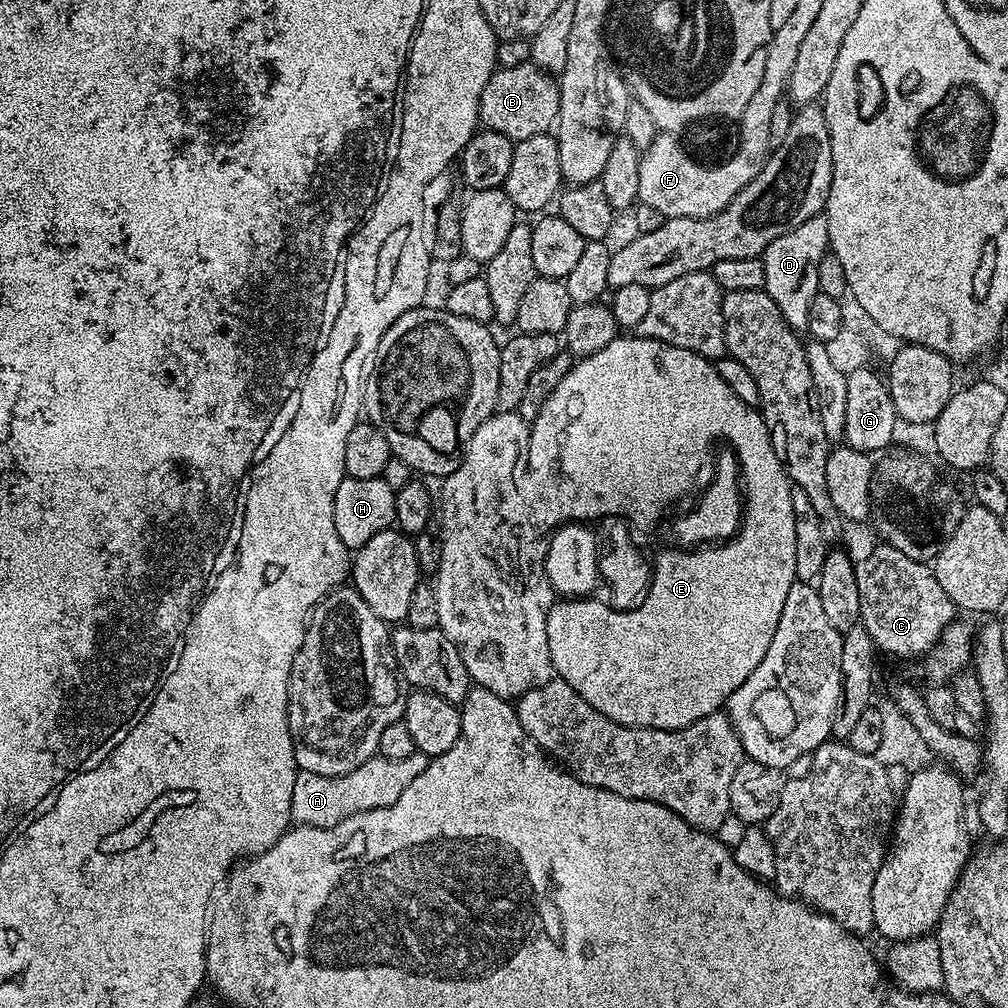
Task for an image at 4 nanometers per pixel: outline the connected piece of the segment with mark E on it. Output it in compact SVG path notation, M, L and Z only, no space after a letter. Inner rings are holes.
M624 334L610 342L604 352L579 357L566 378L562 378L562 382L554 386L554 394L550 394L546 402L542 402L542 410L538 410L536 417L530 421L526 488L530 493L532 511L538 514L539 523L541 520L549 530L560 528L562 522L590 528L590 535L600 547L599 559L612 568L625 567L624 572L628 577L624 584L628 588L636 584L632 577L636 568L640 572L646 571L648 567L656 571L644 601L629 612L615 612L602 601L592 600L594 598L564 598L553 603L546 618L546 642L550 642L553 673L578 694L582 694L582 698L586 698L586 702L590 702L590 706L594 706L598 714L606 714L606 718L619 720L622 726L682 730L698 722L698 718L706 718L721 711L734 690L738 690L738 686L742 686L742 682L746 682L746 678L754 674L758 662L766 658L766 650L770 650L774 630L778 630L778 618L782 618L786 594L790 594L790 586L797 583L794 570L794 506L790 506L790 494L794 485L788 479L778 454L774 454L770 434L734 432L733 442L732 436L724 430L726 420L734 420L747 405L742 402L742 398L738 398L738 394L734 394L734 390L730 390L730 386L726 386L715 363L705 356L699 356L690 350L677 349L672 344L648 340L639 334ZM688 440L692 440L696 448L704 447L704 477L693 484L688 484ZM672 503L676 503L680 512L660 512L660 504Z

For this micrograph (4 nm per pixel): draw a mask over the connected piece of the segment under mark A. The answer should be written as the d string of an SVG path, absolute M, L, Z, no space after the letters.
M417 751L405 758L386 758L377 754L344 775L328 776L298 770L291 799L292 821L303 827L329 828L356 812L393 805L403 790L426 770L429 759Z

